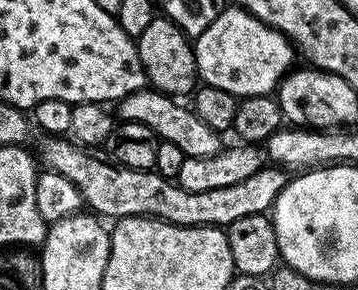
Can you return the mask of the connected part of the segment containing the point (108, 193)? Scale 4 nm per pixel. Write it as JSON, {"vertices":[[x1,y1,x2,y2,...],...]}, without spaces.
{"vertices":[[46,137,43,140,38,151,36,150,41,166,47,171,55,171,68,177,68,181,72,181,72,185,76,185,76,189,82,194,83,204,91,212,102,217,111,215,111,220,114,221,127,219,129,215,149,215,152,219,163,219,166,223,175,223,181,227,221,227,225,229,232,221,240,221,240,217,267,214,274,206,274,198,282,192,282,188,288,182,285,170,271,169,269,166,263,165,259,171,252,173,252,177,247,177,245,181,240,181,236,185,224,185,222,189,208,189,204,193,188,193,188,189,177,186,174,179,166,179,159,175,157,170,141,171,114,162,105,150,83,147,66,137]]}

